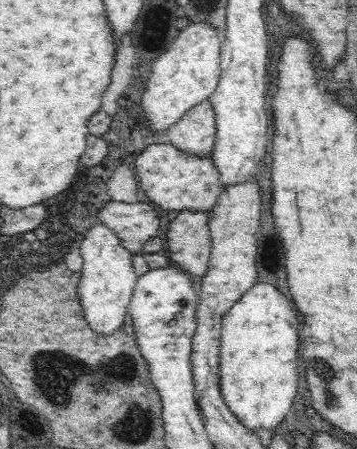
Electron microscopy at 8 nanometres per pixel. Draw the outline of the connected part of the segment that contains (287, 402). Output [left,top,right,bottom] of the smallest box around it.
[220,282,299,431]

